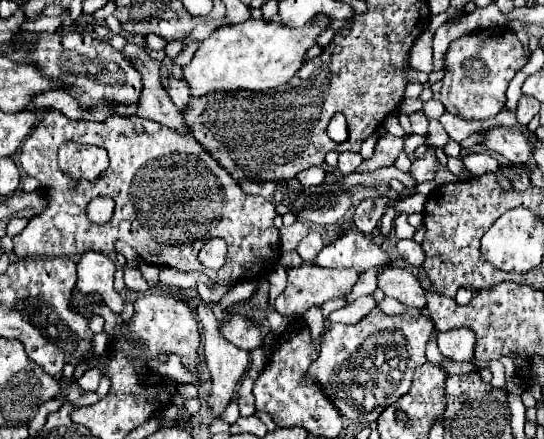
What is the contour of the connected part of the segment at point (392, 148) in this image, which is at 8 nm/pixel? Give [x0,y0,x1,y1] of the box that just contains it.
[365,134,403,172]

